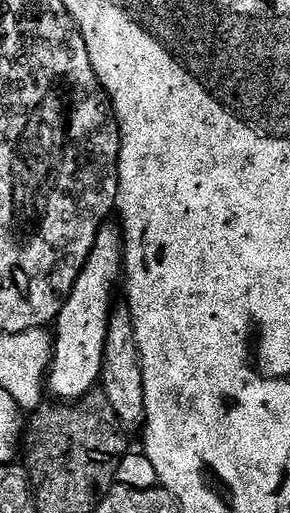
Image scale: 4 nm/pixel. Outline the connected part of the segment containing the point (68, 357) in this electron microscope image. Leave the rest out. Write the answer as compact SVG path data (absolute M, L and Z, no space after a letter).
M105 225L101 227L94 241L94 249L78 277L74 281L74 289L68 294L68 300L60 316L54 324L54 346L52 348L52 365L46 376L46 387L60 401L75 401L88 394L99 384L100 375L104 372L104 350L106 349L106 329L108 317L112 314L114 300L112 294L116 291L116 282L121 282L124 265L124 249L122 246L122 231L119 226Z

